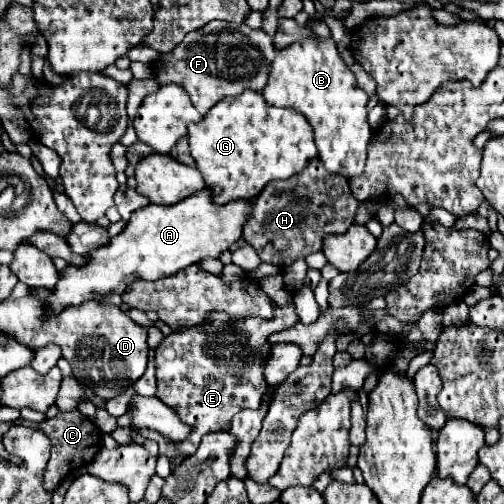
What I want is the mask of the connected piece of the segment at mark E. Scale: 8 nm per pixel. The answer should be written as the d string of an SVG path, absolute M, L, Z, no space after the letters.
M292 304L274 306L274 318L264 320L232 318L226 314L210 314L204 326L176 330L166 336L156 348L156 396L172 406L180 418L192 426L190 436L184 442L176 442L182 456L196 452L204 434L228 430L228 422L244 408L258 408L268 388L262 376L262 362L270 352L266 338L272 332L286 330L298 322Z

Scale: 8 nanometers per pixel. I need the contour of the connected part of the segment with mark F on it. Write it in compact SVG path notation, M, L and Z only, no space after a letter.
M212 20L208 26L188 32L180 46L176 46L172 52L160 54L152 64L152 70L158 84L182 86L188 92L194 108L200 114L206 114L224 96L236 96L246 88L262 90L268 80L272 60L274 46L266 32L254 30L246 24Z

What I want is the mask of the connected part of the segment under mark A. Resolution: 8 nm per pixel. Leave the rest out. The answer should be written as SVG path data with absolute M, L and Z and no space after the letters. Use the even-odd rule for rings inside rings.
M206 188L180 204L148 204L132 214L124 232L112 238L108 246L92 252L86 266L68 266L60 274L54 294L46 298L48 306L52 312L60 312L64 306L78 306L84 300L92 300L96 294L122 294L134 278L158 280L172 276L190 264L198 264L204 258L218 258L242 238L244 218L248 218L248 214L252 214L250 202L228 202L228 206L216 206Z

